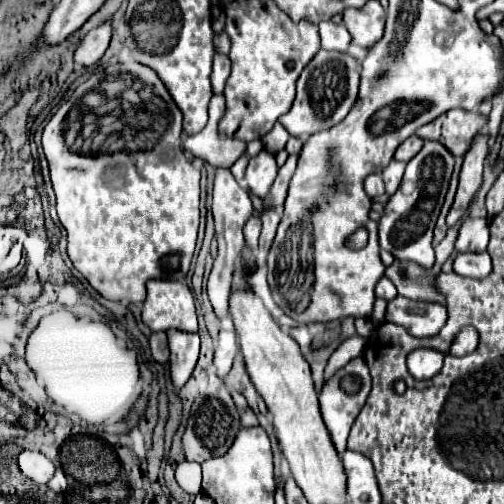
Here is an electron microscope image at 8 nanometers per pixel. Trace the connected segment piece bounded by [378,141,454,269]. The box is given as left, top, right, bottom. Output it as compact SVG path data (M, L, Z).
M426 141L420 153L408 161L402 185L388 199L384 213L378 221L378 237L382 249L390 251L396 259L416 261L424 269L430 269L434 265L432 229L444 203L452 169L454 169L454 155L440 141Z

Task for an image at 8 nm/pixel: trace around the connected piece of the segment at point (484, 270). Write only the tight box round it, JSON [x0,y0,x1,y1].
[454,253,492,279]

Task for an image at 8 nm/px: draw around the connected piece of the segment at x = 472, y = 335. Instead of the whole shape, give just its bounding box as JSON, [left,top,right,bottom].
[450,327,479,357]

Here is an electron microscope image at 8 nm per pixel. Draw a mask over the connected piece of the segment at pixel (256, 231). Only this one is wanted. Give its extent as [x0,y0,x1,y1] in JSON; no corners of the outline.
[244,217,260,249]

